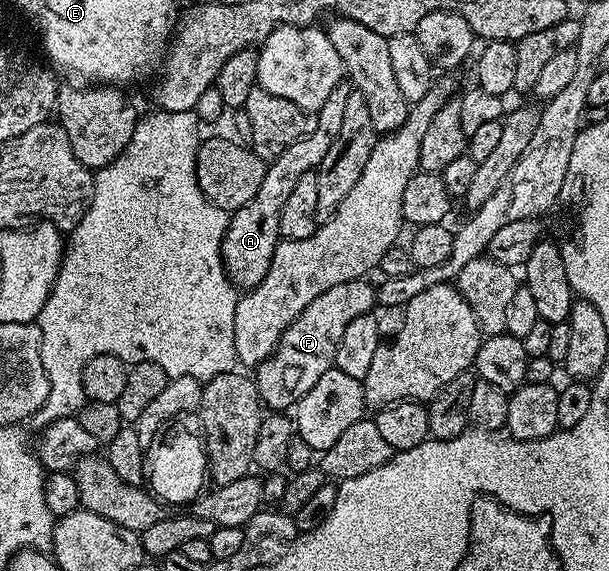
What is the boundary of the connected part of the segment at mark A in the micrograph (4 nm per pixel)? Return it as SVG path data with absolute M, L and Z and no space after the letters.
M342 80L338 83L334 92L326 96L326 104L322 104L322 108L315 111L314 132L310 132L310 136L306 136L302 141L290 144L290 148L286 148L282 156L267 163L268 171L262 180L262 188L258 188L254 200L250 200L250 204L242 208L231 211L220 255L229 280L241 291L247 292L262 284L262 276L266 276L270 268L276 243L281 241L278 220L282 216L282 204L286 204L286 199L290 197L290 192L294 184L298 184L299 178L313 173L326 156L326 152L330 152L330 144L334 144L338 132L342 132L342 115L346 109L346 100L352 91L353 87L347 81Z

